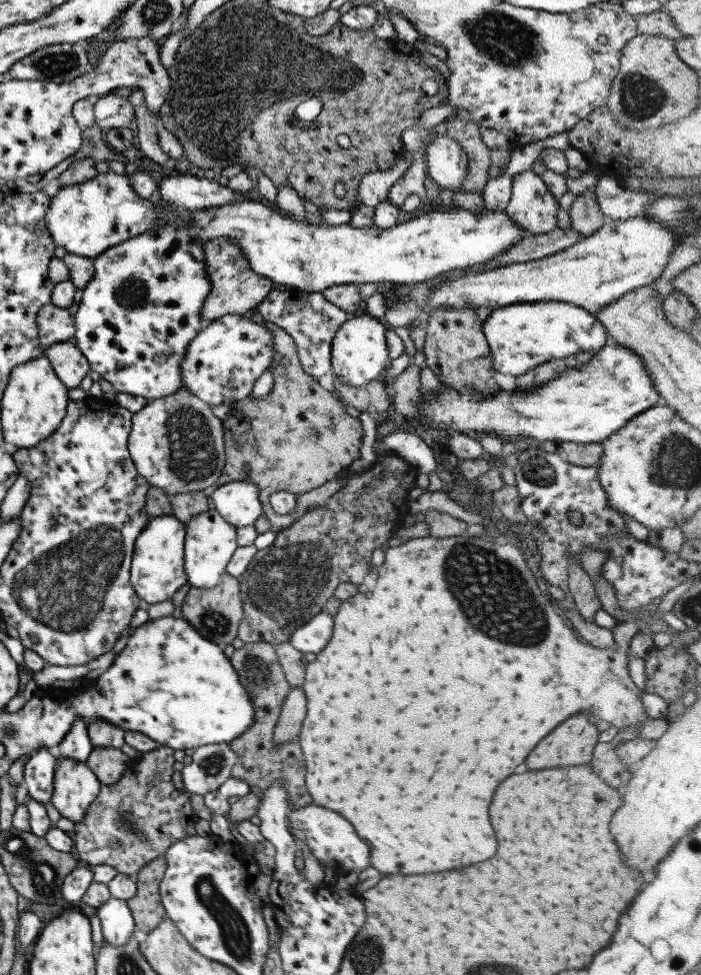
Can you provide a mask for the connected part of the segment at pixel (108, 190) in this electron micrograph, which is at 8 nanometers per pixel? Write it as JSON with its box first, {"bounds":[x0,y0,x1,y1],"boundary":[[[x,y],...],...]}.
{"bounds":[46,171,168,259],"boundary":[[[114,171],[98,173],[87,181],[60,187],[57,195],[50,198],[50,209],[46,211],[46,228],[56,246],[62,246],[68,254],[94,259],[118,243],[132,239],[168,221],[168,214],[158,210],[151,199],[136,195],[127,174]]]}

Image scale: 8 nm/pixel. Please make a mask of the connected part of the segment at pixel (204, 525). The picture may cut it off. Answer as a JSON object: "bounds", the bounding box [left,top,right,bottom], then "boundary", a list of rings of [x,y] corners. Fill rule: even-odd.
{"bounds":[184,507,239,589],"boundary":[[[212,507],[200,514],[191,516],[185,523],[184,570],[187,582],[192,587],[207,589],[216,586],[220,577],[227,572],[227,566],[239,547],[237,527],[226,522]]]}

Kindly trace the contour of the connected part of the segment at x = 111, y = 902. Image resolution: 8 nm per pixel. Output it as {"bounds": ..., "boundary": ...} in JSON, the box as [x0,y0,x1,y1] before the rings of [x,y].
{"bounds":[96,896,136,946],"boundary":[[[111,896],[97,908],[96,914],[100,918],[103,937],[112,946],[124,946],[136,927],[127,900]]]}

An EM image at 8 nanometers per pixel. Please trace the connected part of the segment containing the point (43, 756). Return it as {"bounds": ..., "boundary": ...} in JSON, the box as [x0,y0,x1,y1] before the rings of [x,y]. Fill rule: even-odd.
{"bounds":[23,748,58,806],"boundary":[[[40,748],[26,760],[23,768],[23,779],[26,781],[28,796],[44,806],[51,800],[54,792],[53,782],[57,763],[58,759],[46,748]]]}

